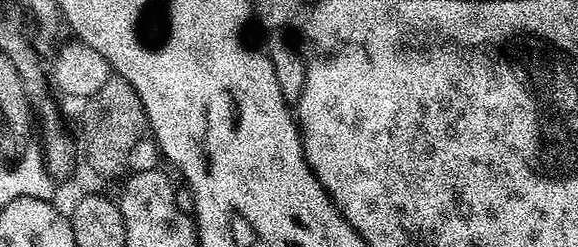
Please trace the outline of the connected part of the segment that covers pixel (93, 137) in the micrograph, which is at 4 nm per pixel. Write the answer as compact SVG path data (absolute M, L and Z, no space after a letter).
M112 73L96 93L85 98L83 105L80 151L86 154L83 155L84 162L105 177L121 176L127 170L128 155L133 145L143 138L148 125L139 94L132 85L128 85L128 81Z

